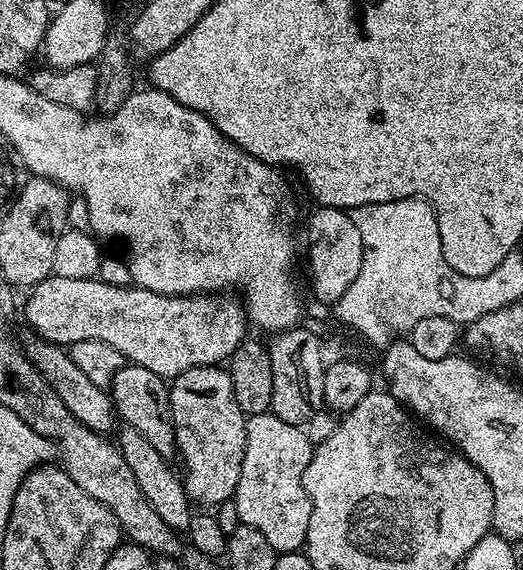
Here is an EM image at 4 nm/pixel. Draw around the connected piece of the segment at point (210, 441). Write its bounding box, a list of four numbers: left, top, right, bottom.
[168,366,246,509]

